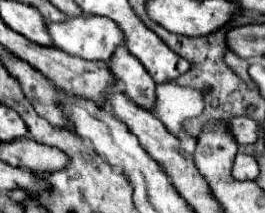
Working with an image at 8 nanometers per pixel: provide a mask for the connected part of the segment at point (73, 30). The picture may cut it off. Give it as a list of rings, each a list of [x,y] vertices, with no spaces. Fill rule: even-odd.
[[[70,17],[64,23],[48,23],[56,49],[86,61],[110,61],[116,47],[124,45],[122,29],[106,17]]]

